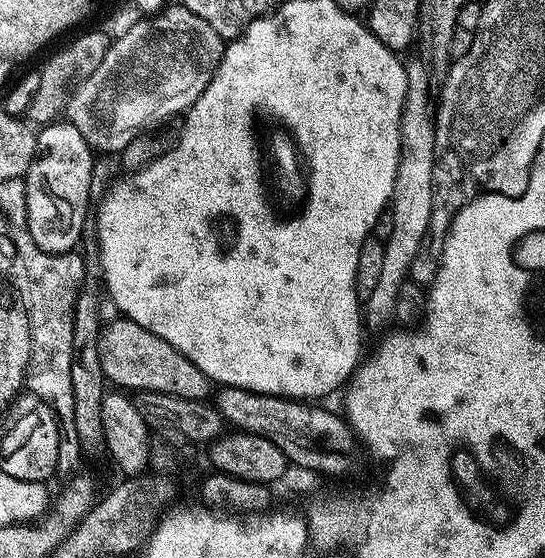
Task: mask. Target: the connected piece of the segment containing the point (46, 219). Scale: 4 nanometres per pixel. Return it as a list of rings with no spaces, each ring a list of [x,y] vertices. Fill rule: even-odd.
[[[56,121],[46,124],[38,132],[35,160],[31,162],[31,168],[28,169],[25,176],[27,189],[25,231],[31,234],[28,235],[30,242],[35,243],[40,250],[51,255],[63,255],[67,252],[74,252],[80,246],[82,226],[86,213],[92,206],[91,202],[93,202],[91,175],[95,172],[96,160],[91,159],[91,155],[93,156],[93,149],[70,121]]]

